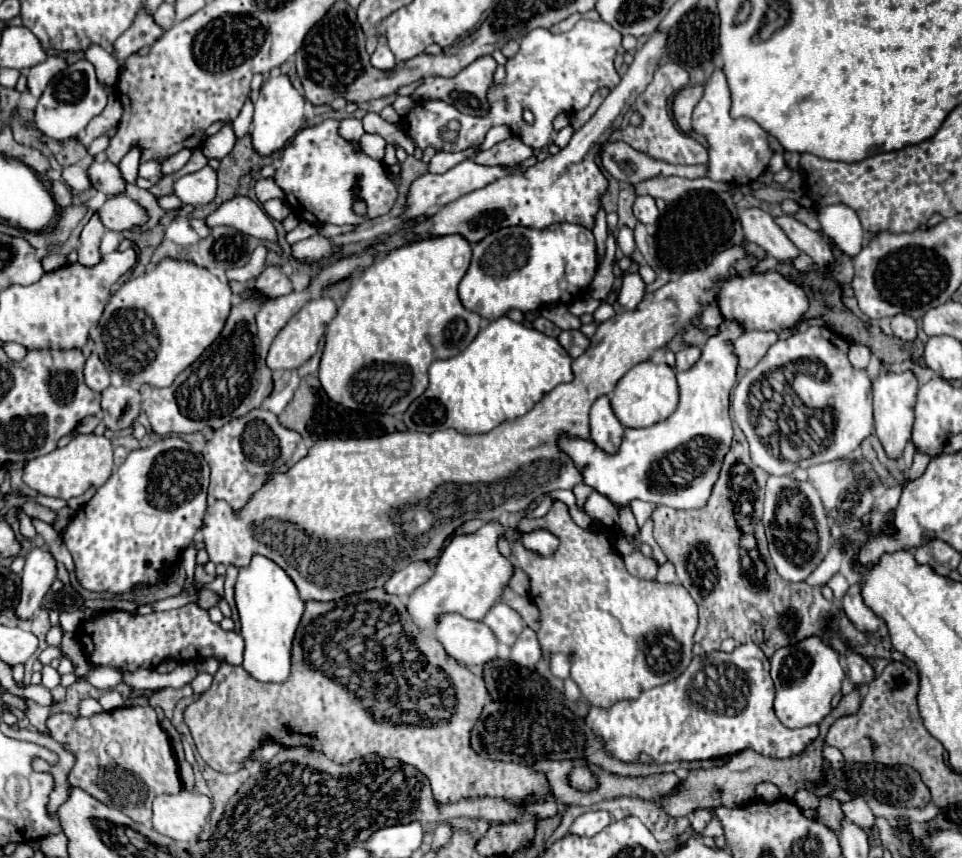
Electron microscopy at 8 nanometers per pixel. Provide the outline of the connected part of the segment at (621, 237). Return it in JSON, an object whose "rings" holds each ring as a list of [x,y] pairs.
{"rings":[[[622,227],[618,231],[618,245],[624,251],[624,255],[630,257],[630,253],[634,251],[634,237],[632,237],[632,229],[630,227]]]}

